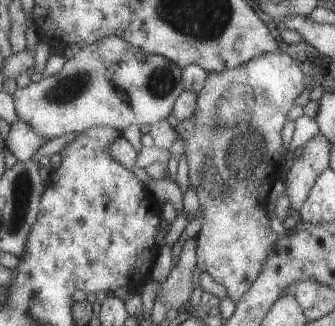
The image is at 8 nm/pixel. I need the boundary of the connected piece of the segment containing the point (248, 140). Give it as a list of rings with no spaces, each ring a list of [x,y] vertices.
[[[282,51],[279,53],[265,53],[249,59],[248,62],[242,63],[240,66],[235,66],[233,69],[220,71],[219,73],[209,73],[205,87],[196,93],[197,108],[195,113],[191,117],[179,121],[175,127],[184,142],[190,185],[195,189],[200,207],[203,208],[204,222],[198,233],[196,268],[199,272],[207,271],[212,281],[223,285],[227,296],[236,303],[244,297],[244,294],[251,289],[256,279],[260,277],[261,270],[264,269],[264,264],[268,261],[269,254],[272,253],[272,246],[279,239],[279,236],[273,230],[273,215],[269,213],[269,195],[273,195],[273,187],[277,187],[277,179],[282,179],[281,167],[285,167],[285,163],[289,163],[289,130],[292,127],[289,121],[289,110],[297,105],[297,99],[301,99],[304,88],[305,75],[301,72],[297,61]]]

